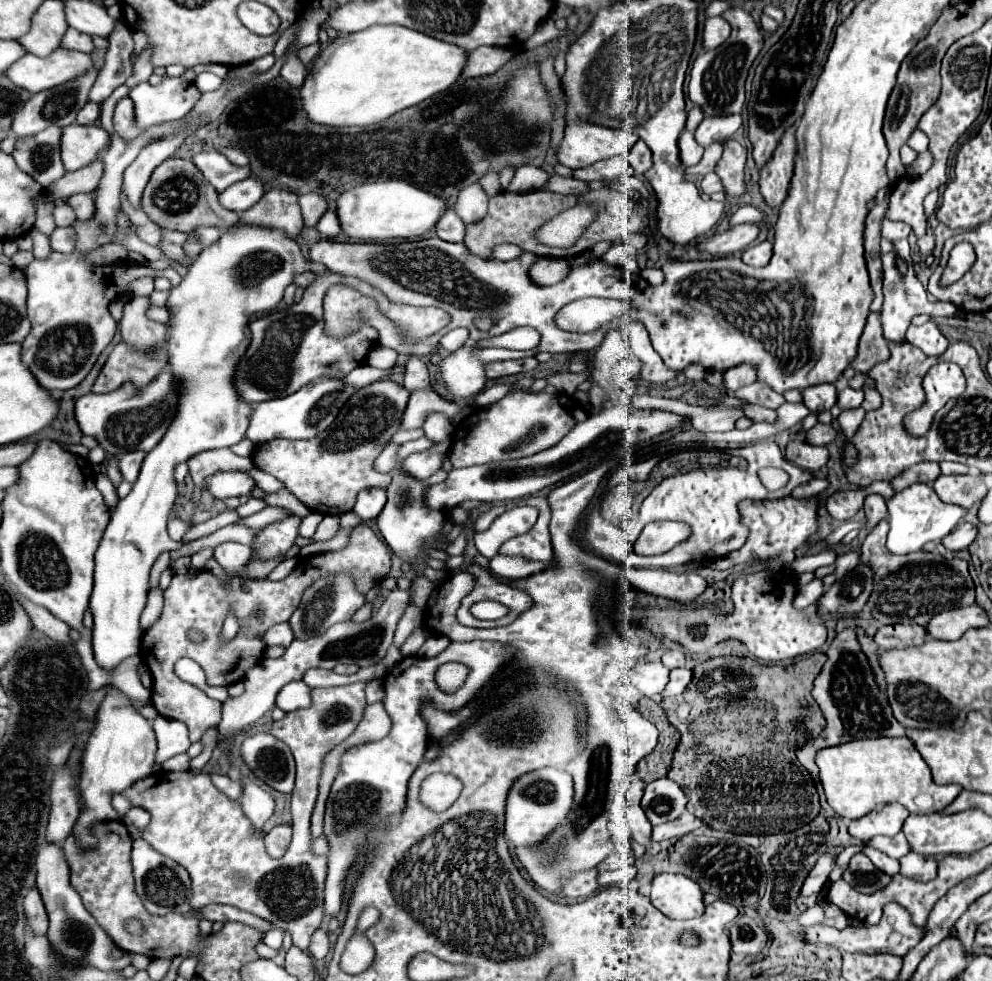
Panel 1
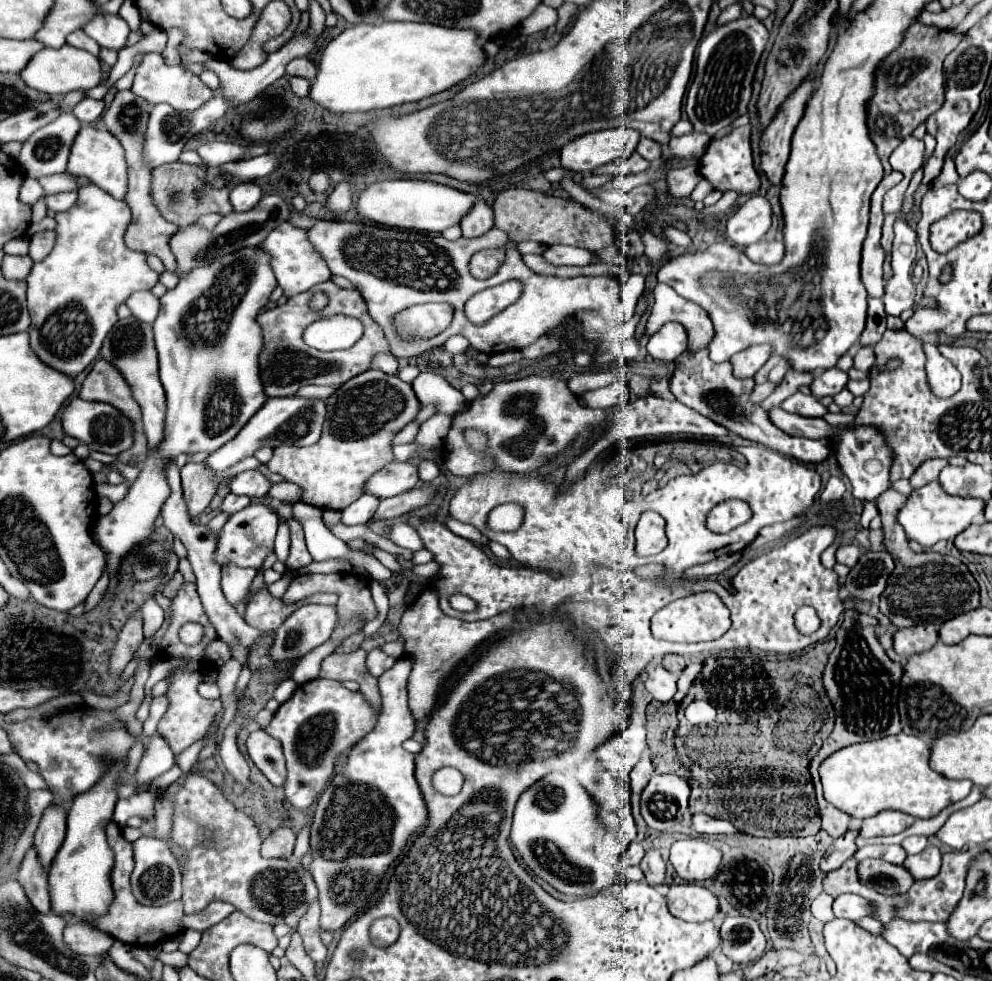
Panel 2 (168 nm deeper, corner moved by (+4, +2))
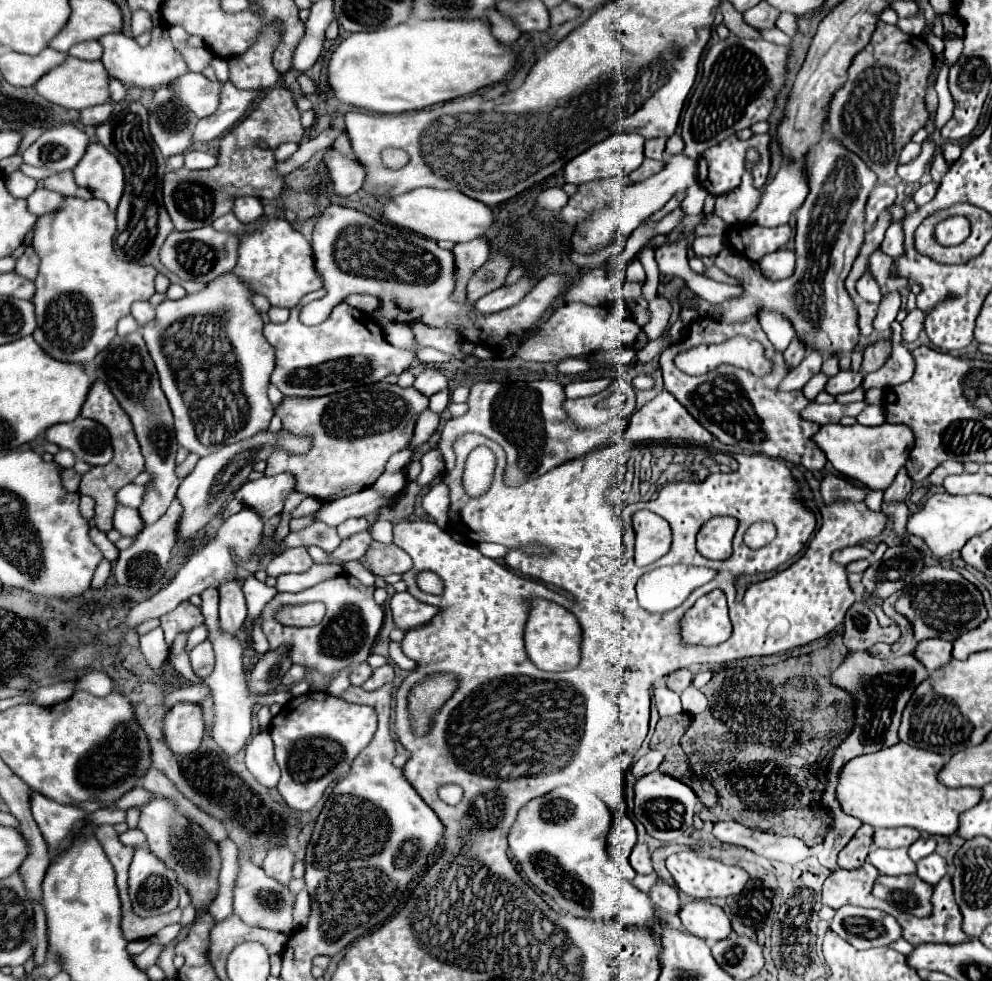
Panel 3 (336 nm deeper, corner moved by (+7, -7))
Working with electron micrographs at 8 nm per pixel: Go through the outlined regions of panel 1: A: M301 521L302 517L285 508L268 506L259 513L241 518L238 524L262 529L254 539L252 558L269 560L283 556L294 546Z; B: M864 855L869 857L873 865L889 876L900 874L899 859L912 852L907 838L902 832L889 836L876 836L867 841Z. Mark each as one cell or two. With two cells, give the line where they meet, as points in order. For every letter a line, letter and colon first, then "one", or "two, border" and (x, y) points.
A: two, border (291, 513), (289, 516), (261, 528)
B: two, border (866, 848), (875, 848), (897, 860)

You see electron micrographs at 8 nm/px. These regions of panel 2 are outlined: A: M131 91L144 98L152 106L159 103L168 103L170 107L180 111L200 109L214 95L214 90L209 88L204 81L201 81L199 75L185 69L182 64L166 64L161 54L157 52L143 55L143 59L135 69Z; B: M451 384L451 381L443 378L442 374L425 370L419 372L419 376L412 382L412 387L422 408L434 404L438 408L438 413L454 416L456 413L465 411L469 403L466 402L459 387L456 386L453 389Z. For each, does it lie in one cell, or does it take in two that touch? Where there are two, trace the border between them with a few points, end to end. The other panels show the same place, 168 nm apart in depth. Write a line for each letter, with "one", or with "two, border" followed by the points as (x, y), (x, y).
A: one
B: one

